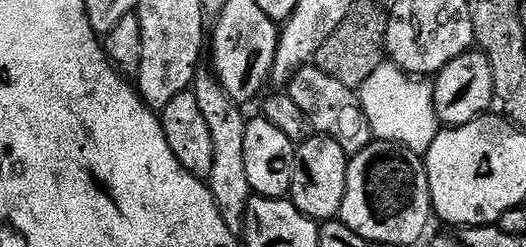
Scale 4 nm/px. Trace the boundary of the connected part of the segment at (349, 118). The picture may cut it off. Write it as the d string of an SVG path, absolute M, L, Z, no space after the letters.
M315 64L298 69L287 84L286 91L312 122L315 133L339 141L348 156L358 153L374 139L359 93L332 78Z

